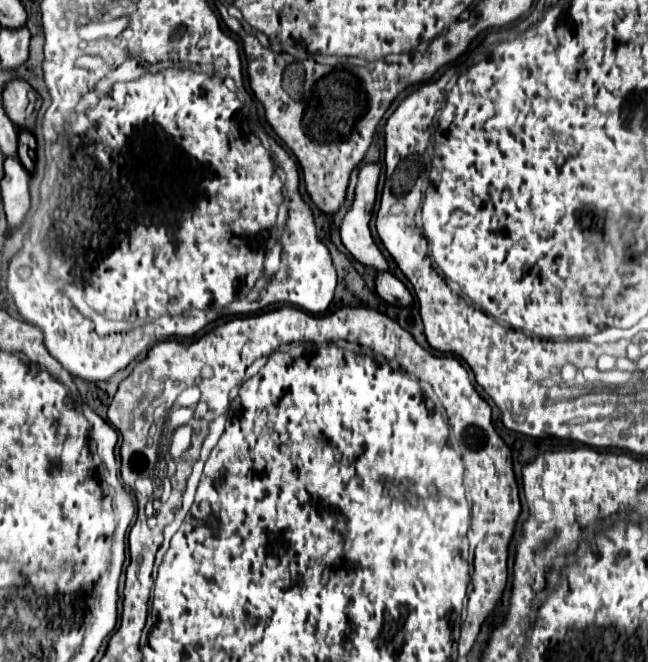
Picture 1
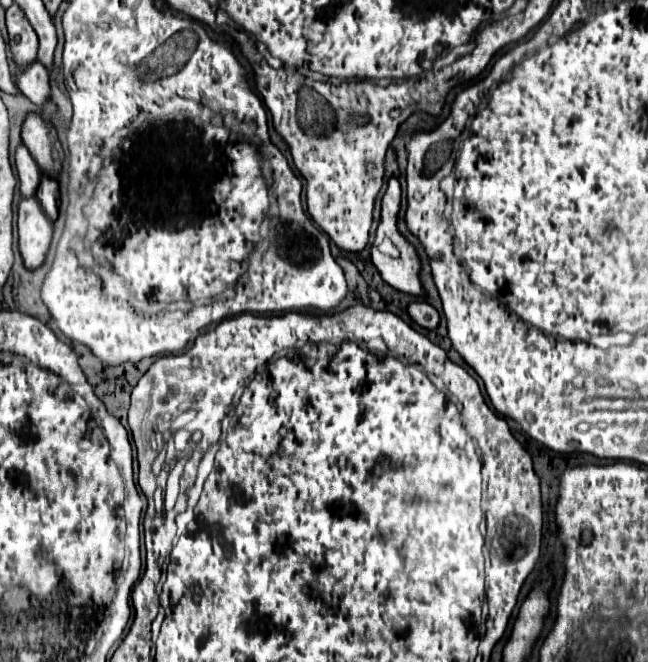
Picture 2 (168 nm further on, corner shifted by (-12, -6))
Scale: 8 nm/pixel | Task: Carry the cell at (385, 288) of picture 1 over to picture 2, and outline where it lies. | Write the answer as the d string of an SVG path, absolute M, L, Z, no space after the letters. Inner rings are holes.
M414 302L414 304L410 304L408 314L410 314L410 318L418 326L422 326L426 330L436 330L438 324L440 324L440 314L430 304L426 304L426 302Z

